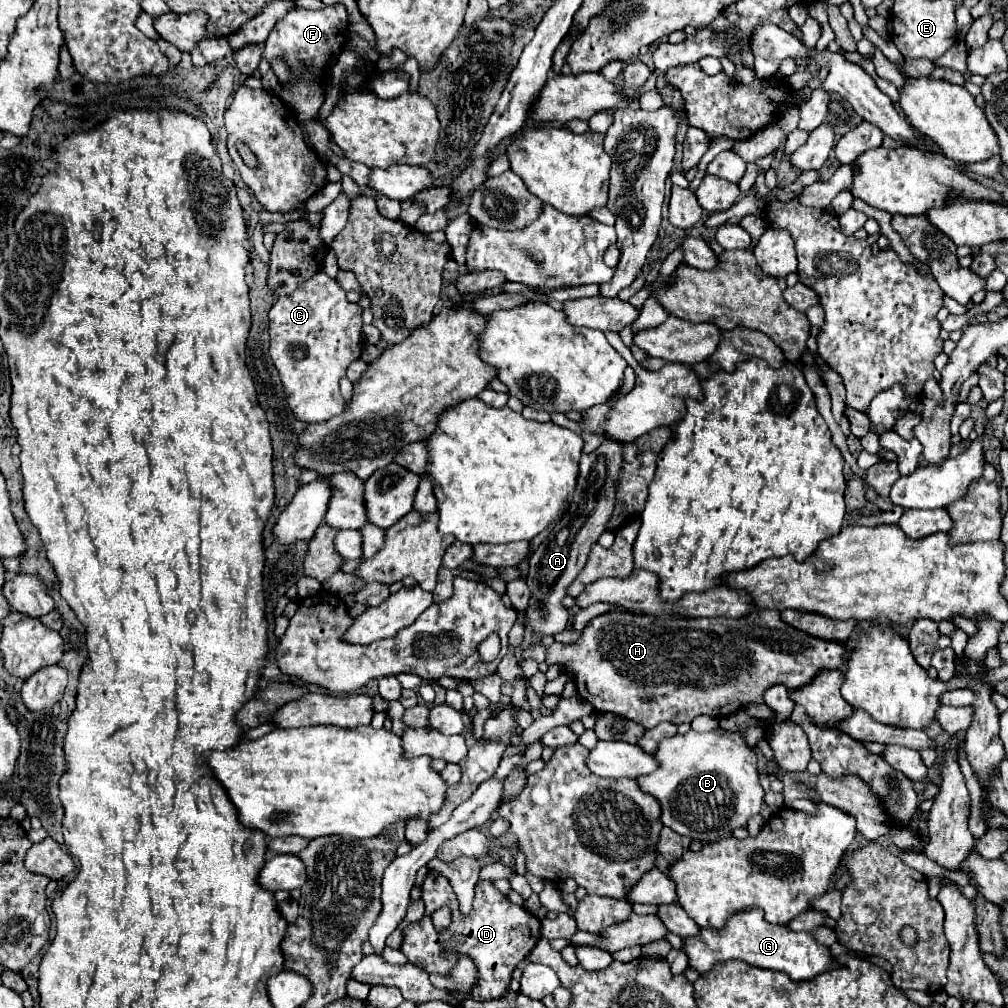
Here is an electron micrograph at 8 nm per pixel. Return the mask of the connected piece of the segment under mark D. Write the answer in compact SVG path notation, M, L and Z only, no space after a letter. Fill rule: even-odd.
M428 871L422 885L422 901L426 903L426 913L420 921L410 923L404 929L404 943L400 951L408 957L412 965L436 975L448 975L448 971L456 965L458 955L470 955L480 973L478 985L470 999L498 999L508 989L514 967L524 961L538 943L540 921L524 907L510 903L508 897L492 885L492 881L480 881L476 885L472 911L468 915L462 915L448 879L442 877L438 871ZM440 907L448 907L452 911L452 921L446 929L436 931L432 925L432 913Z

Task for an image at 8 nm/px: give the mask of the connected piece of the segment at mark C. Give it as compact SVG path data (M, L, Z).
M324 271L316 273L310 281L302 283L296 293L278 297L268 315L268 335L270 335L270 357L280 373L284 397L290 411L304 423L322 423L344 411L342 393L338 381L346 375L346 367L362 353L362 309L348 303L346 291L330 279Z

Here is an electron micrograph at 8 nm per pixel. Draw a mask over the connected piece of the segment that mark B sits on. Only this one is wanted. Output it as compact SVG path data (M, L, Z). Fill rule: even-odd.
M720 727L708 733L696 733L690 729L686 735L674 735L660 741L654 757L658 761L656 773L636 777L636 783L640 785L640 791L660 801L662 825L670 827L682 837L692 837L702 843L716 843L724 837L730 837L736 827L744 827L746 821L752 815L758 815L760 807L764 805L764 789L758 783L758 757L738 733Z

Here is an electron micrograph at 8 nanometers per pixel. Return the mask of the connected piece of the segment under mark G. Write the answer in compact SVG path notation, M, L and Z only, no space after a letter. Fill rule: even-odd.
M750 909L744 913L736 913L728 919L724 929L700 929L696 937L682 939L682 951L688 955L688 965L698 973L706 973L714 967L716 961L744 961L752 967L782 971L792 981L812 979L818 973L834 969L836 965L830 957L828 947L818 945L810 933L804 931L790 931L784 925L772 925L764 921L760 909Z

